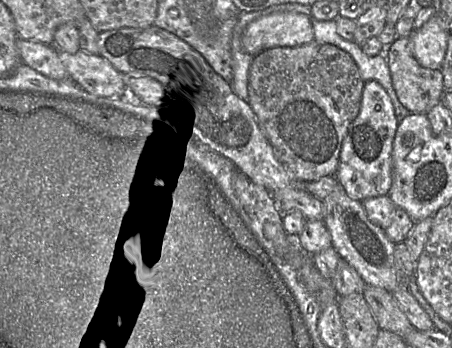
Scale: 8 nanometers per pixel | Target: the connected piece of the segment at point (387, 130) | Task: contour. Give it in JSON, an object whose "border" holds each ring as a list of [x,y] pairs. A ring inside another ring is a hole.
{"border":[[[376,80],[365,82],[360,110],[343,139],[335,173],[350,198],[363,202],[388,195],[393,182],[392,148],[398,123],[393,103],[383,86]]]}

